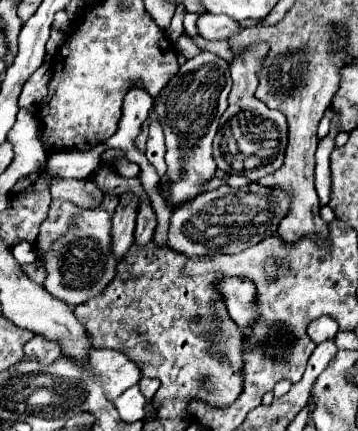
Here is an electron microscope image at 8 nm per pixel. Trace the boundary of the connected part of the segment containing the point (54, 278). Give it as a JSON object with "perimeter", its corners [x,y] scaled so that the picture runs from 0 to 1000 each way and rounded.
{"perimeter":[[[279,480],[235,485],[196,536],[145,568],[145,582],[123,592],[123,619],[134,643],[123,652],[123,671],[151,689],[173,694],[190,708],[223,708],[251,689],[268,689],[302,652],[324,633],[324,601],[302,582],[302,536],[307,536],[313,499]]]}

